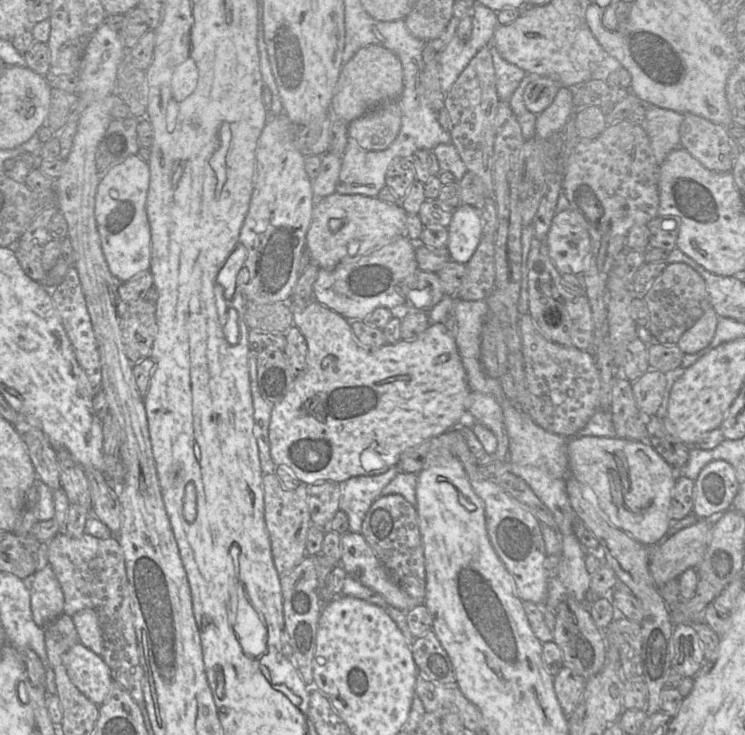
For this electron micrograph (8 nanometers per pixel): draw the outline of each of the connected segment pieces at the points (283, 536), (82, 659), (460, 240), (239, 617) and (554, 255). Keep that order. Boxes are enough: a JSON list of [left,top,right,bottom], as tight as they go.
[[263,473,311,576],[63,642,113,706],[447,203,483,264],[232,587,266,657],[545,209,591,275]]

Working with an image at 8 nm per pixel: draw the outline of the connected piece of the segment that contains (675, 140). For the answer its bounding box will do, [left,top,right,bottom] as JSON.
[641,106,684,165]

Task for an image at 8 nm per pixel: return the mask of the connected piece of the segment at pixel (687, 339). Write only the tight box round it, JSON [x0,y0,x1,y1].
[677,306,718,354]

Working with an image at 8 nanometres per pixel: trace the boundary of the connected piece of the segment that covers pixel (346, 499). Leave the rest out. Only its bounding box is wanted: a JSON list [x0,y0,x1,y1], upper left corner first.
[339,466,399,532]

